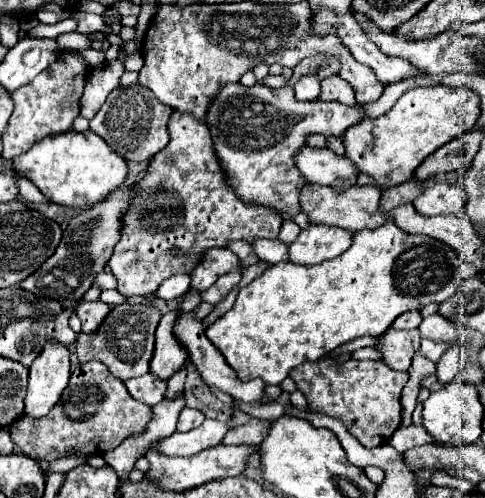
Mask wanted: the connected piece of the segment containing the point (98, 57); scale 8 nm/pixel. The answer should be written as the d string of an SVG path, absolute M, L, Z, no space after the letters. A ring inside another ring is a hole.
M88 49L88 51L82 51L82 55L84 55L86 63L92 67L100 67L102 63L106 63L106 51L102 51L102 49Z

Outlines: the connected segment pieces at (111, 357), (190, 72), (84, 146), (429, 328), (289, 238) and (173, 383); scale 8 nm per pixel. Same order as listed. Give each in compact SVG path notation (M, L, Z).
M128 303L124 307L116 305L108 313L108 317L102 321L100 329L96 333L78 333L76 349L80 361L102 361L110 373L122 381L130 377L138 377L148 373L148 361L152 361L152 349L154 349L154 331L160 323L160 309L146 303Z
M256 1L222 5L194 3L184 7L158 5L158 13L146 31L142 53L146 63L140 69L138 83L150 87L152 93L174 111L188 113L198 121L206 117L212 97L220 93L224 83L238 83L240 77L258 63L294 67L306 57L326 55L340 61L340 75L354 87L358 103L372 103L384 91L376 73L352 57L336 29L326 35L312 29L312 9L308 1L292 5L260 5Z
M66 131L62 135L44 137L28 153L14 159L14 165L24 177L28 177L48 201L70 209L92 207L102 201L108 193L116 191L128 177L126 161L108 149L102 137L96 133Z
M438 313L426 317L418 329L422 339L432 339L436 343L452 343L458 337L458 327L452 321L440 317Z
M284 221L284 223L282 223L282 229L280 229L280 233L278 233L278 239L280 239L282 243L292 243L292 241L298 237L298 233L300 233L300 227L298 227L294 221Z
M187 358L183 368L168 380L168 389L165 395L167 399L174 399L174 397L178 397L178 395L183 395L184 383L187 375L187 365L189 363L189 358Z

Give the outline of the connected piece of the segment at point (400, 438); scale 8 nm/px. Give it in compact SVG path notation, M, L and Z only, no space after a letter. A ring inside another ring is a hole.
M411 424L406 428L398 428L389 440L389 444L398 452L404 451L417 446L432 443L431 435L425 430L423 426L416 426Z

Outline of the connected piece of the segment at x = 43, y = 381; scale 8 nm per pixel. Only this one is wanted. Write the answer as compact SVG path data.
M48 341L40 357L30 367L28 391L24 399L24 415L44 417L60 401L60 395L70 379L68 347L58 341Z

